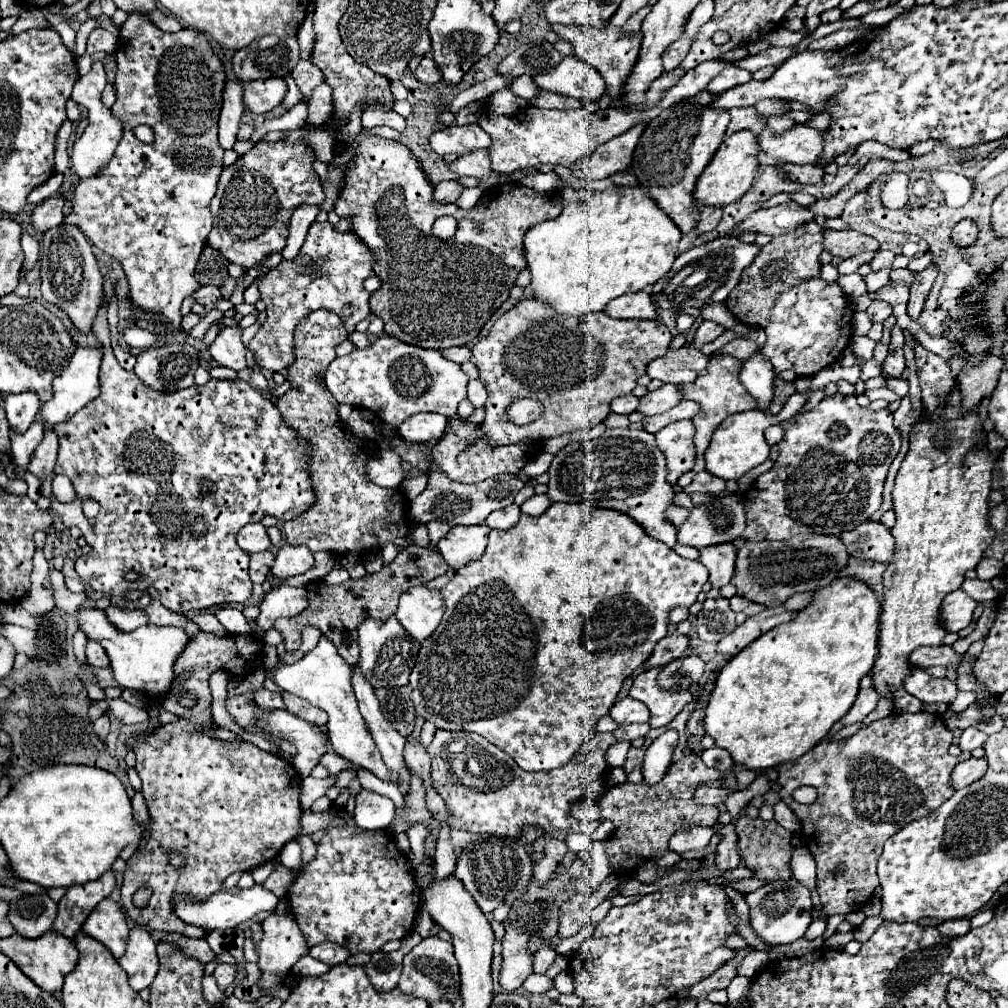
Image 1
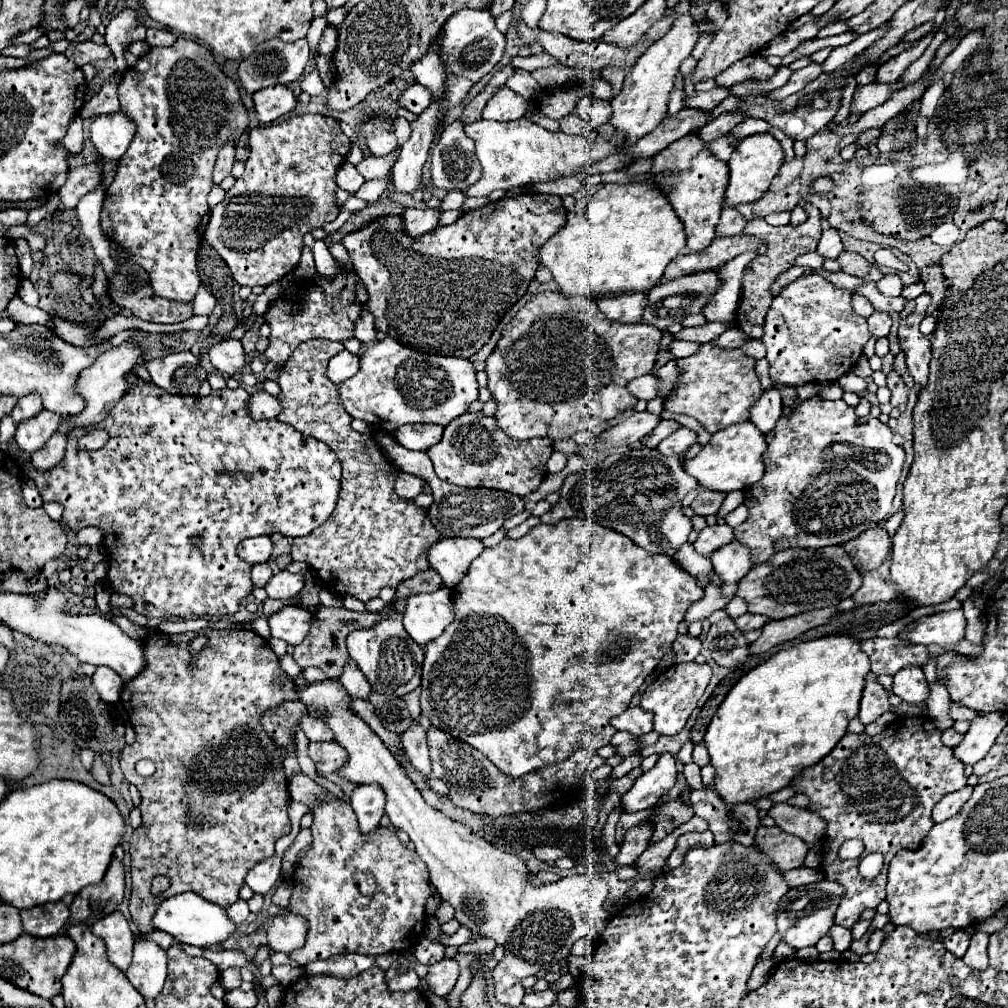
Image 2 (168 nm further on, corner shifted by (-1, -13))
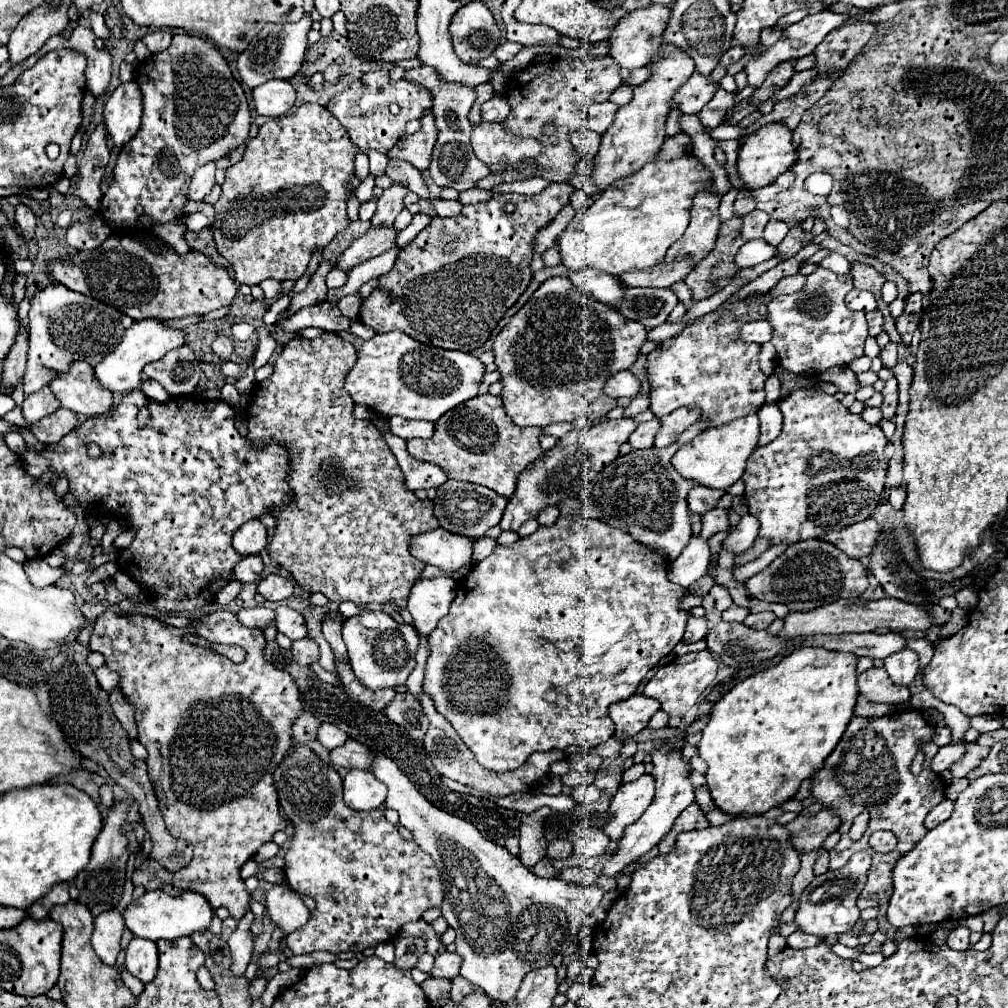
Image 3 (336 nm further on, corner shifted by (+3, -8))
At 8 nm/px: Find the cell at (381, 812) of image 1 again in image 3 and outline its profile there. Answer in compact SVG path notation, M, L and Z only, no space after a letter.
M350 769L344 777L344 801L356 811L378 809L386 799L386 787L372 773Z

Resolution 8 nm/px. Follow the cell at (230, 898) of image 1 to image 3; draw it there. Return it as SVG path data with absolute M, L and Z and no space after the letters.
M146 891L136 903L130 903L124 921L126 927L136 935L144 937L150 941L160 941L160 939L180 939L180 937L190 937L194 933L206 931L210 927L210 921L214 917L214 911L210 909L210 903L194 891L182 891L176 897L170 897L164 891Z

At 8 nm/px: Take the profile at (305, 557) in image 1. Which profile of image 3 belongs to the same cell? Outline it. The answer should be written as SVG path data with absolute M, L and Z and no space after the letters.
M276 573L268 575L266 579L262 579L258 583L258 593L264 595L264 599L268 599L268 601L282 601L282 599L290 597L292 591L294 591L292 579L284 577L284 575L276 575Z

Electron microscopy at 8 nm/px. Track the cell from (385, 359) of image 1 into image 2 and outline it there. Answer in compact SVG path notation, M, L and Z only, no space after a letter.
M384 338L382 342L372 342L366 346L360 360L360 370L352 378L340 384L340 398L350 416L366 420L370 426L386 434L392 434L396 428L416 422L432 422L432 424L448 426L456 416L464 414L474 400L478 400L478 382L476 382L474 366L466 358L422 354L408 346L402 346L394 338Z

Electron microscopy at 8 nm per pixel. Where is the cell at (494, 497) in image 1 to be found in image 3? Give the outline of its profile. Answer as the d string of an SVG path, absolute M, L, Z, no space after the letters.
M446 481L436 491L434 515L440 521L442 529L476 539L476 537L482 537L490 527L500 523L506 505L508 505L508 499L502 495L496 495L496 491L488 487L466 483L466 481Z

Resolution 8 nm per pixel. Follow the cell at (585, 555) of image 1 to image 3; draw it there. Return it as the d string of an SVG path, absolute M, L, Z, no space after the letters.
M560 515L552 527L540 525L536 533L520 537L512 545L496 545L492 555L472 565L470 575L462 579L458 585L462 587L458 587L456 591L456 597L450 605L450 613L444 619L440 619L436 629L428 635L430 655L424 675L424 693L430 695L430 699L436 705L436 711L450 721L460 739L472 749L480 765L500 773L522 767L522 763L526 763L526 759L536 751L566 749L570 745L596 747L608 741L608 737L612 737L614 733L614 723L608 717L608 707L636 693L646 673L662 657L666 657L682 639L686 621L690 617L690 613L680 607L680 601L688 595L688 589L668 579L668 561L662 559L662 555L648 551L648 547L636 543L628 533L616 527L608 527L606 523L578 515Z

